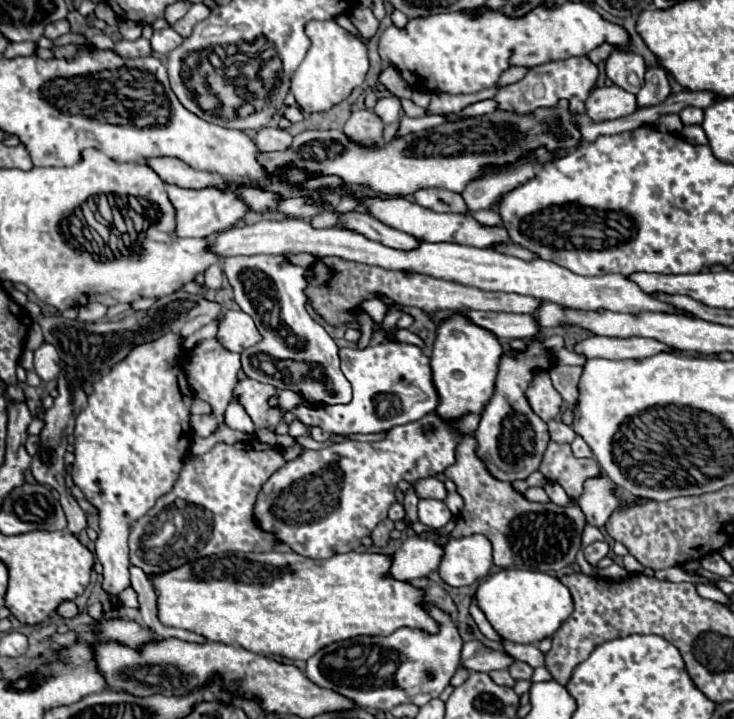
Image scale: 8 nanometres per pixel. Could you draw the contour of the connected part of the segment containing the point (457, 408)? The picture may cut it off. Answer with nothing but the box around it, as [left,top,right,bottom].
[431,314,503,422]

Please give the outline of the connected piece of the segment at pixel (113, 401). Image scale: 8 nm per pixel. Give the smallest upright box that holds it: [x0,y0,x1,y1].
[71,334,193,602]

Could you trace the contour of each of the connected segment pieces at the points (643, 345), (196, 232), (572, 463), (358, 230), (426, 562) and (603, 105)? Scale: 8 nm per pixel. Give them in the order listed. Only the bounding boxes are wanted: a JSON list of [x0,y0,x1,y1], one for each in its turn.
[[575,336,673,358],[167,180,247,238],[539,442,599,500],[335,210,419,252],[387,536,443,580],[585,86,639,122]]

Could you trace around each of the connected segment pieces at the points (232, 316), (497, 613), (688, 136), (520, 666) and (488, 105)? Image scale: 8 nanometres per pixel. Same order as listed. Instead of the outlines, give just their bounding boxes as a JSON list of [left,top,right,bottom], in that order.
[[217,310,261,352],[475,570,573,644],[681,126,709,144],[509,662,533,680],[461,100,497,116]]

